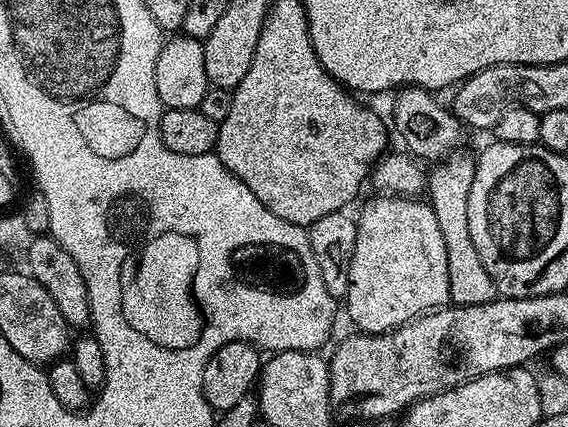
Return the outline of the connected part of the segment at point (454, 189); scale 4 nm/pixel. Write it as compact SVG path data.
M449 156L443 163L431 166L432 174L429 172L426 177L426 201L434 211L434 219L438 219L438 227L442 227L442 240L446 243L451 304L453 306L485 305L497 300L498 290L490 279L482 259L478 259L478 247L474 247L474 239L470 239L468 200L470 199L470 183L474 183L476 167L471 160L463 161L456 156Z

